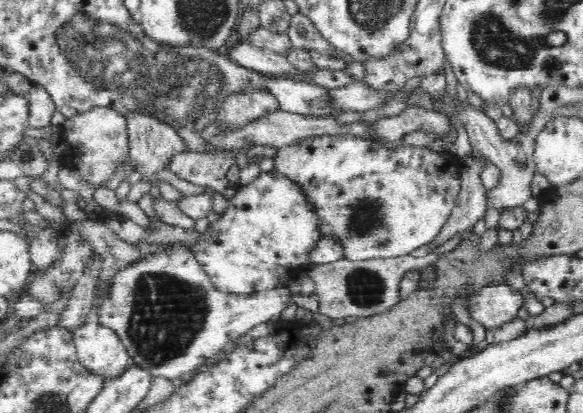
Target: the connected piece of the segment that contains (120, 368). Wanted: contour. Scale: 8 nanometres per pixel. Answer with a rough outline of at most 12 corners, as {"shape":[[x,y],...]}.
{"shape":[[90,320],[72,332],[77,358],[103,383],[130,355],[114,330]]}

